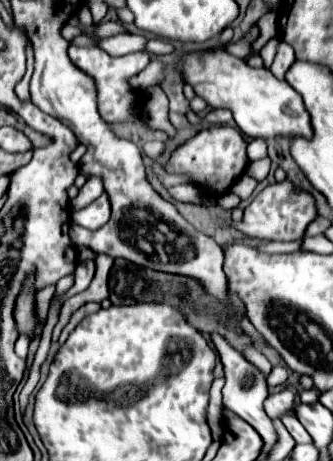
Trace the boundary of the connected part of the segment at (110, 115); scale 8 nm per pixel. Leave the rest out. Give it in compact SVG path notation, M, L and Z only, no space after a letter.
M71 44L69 46L69 58L81 72L85 72L87 76L91 76L95 80L97 108L99 108L99 114L101 114L101 118L105 122L115 124L115 122L137 122L137 120L141 120L141 118L133 118L129 114L129 108L131 108L131 104L141 104L143 102L143 94L133 90L127 84L127 78L131 74L139 74L149 64L149 54L147 52L131 52L127 56L113 58L113 56L109 56L105 50L101 50L97 46L81 48L81 46Z

